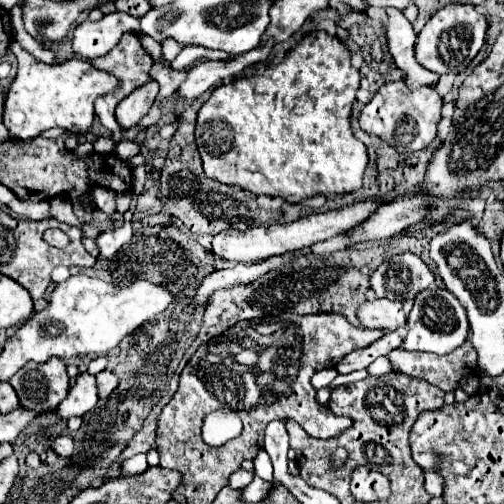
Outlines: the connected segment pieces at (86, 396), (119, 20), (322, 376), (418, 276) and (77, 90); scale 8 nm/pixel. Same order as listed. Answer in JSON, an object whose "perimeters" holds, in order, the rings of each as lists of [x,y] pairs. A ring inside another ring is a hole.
{"perimeters":[[[[80,373],[76,377],[76,385],[70,389],[66,401],[62,401],[62,405],[58,405],[56,413],[62,419],[70,419],[74,415],[84,415],[90,409],[94,409],[96,401],[98,401],[96,377],[90,373]]],[[[108,13],[100,21],[84,21],[74,29],[74,53],[84,59],[106,55],[124,33],[138,33],[140,21],[128,13]]],[[[322,369],[322,371],[318,371],[318,373],[312,375],[310,383],[312,383],[314,389],[322,389],[322,387],[328,387],[330,381],[332,381],[336,375],[338,375],[336,369]]],[[[402,253],[394,255],[392,259],[384,261],[370,277],[370,287],[376,291],[376,297],[386,297],[386,299],[414,299],[420,291],[428,289],[430,283],[434,281],[434,273],[430,267],[414,253]]],[[[14,39],[10,41],[8,49],[12,49],[18,59],[18,75],[8,89],[2,119],[10,137],[14,139],[32,141],[42,131],[48,131],[52,127],[66,127],[68,131],[84,133],[94,121],[94,99],[118,87],[118,79],[114,75],[106,71],[96,71],[90,61],[70,59],[66,63],[46,65],[36,61]]]]}

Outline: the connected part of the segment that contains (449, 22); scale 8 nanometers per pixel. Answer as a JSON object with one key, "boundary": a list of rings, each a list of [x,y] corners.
{"boundary":[[[450,3],[442,9],[438,9],[430,21],[424,25],[424,29],[418,33],[414,57],[416,61],[438,75],[442,73],[460,73],[464,71],[470,61],[476,57],[480,47],[484,45],[488,21],[482,13],[476,11],[474,5],[462,5],[462,3]]]}

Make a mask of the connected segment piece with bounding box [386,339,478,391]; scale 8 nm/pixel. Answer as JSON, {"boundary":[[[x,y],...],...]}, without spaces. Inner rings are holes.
{"boundary":[[[466,339],[466,345],[462,345],[462,349],[448,353],[446,357],[438,357],[436,353],[412,353],[404,349],[390,351],[386,357],[390,359],[392,371],[428,381],[430,385],[436,385],[444,391],[454,391],[454,381],[476,369],[478,355],[474,353],[470,339]]]}

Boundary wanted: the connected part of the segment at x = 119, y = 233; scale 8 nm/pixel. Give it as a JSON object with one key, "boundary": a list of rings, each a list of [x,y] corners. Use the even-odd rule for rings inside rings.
{"boundary":[[[126,221],[122,227],[114,229],[114,231],[106,231],[106,233],[100,233],[96,243],[100,247],[100,255],[110,259],[114,257],[128,241],[132,239],[132,225],[130,221]]]}

